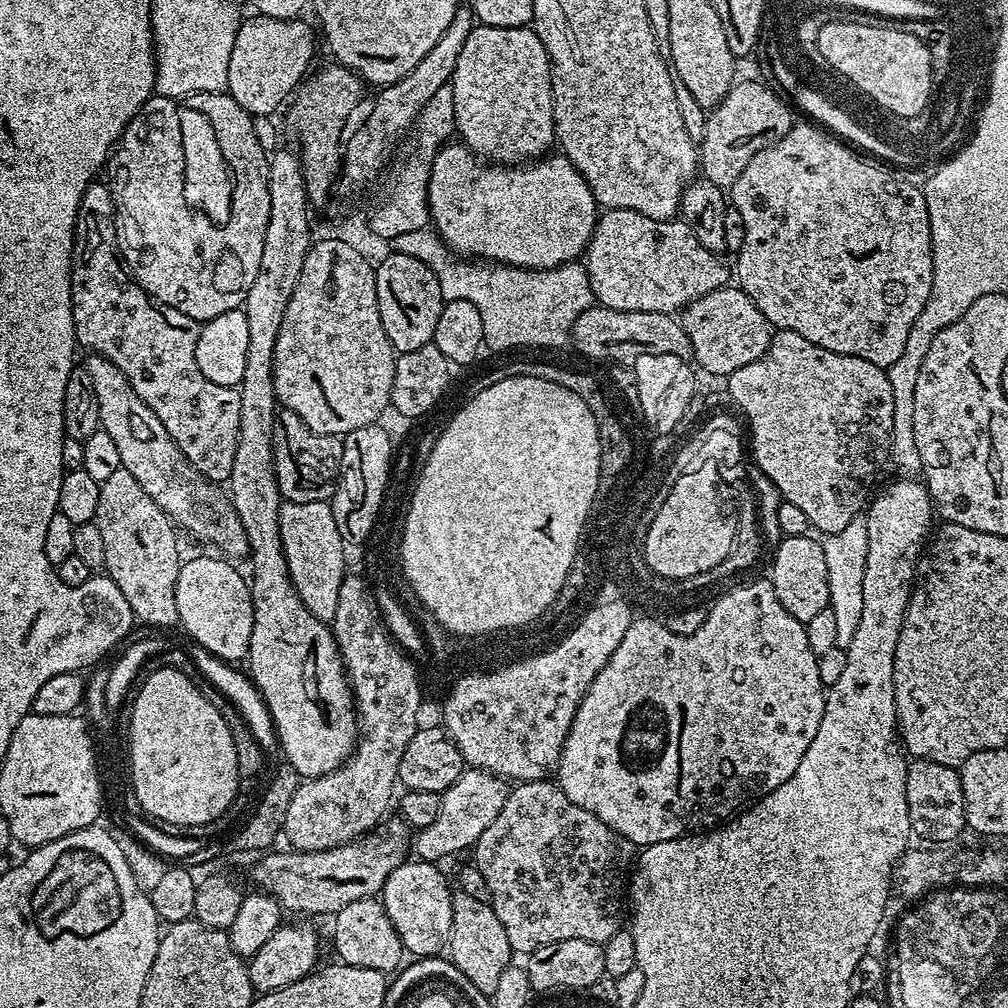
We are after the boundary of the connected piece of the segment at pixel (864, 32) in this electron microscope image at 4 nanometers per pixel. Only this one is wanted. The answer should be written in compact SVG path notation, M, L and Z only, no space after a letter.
M829 19L818 33L817 50L819 59L831 71L843 76L857 93L878 102L893 117L912 117L932 99L930 50L903 27L883 28L880 24Z

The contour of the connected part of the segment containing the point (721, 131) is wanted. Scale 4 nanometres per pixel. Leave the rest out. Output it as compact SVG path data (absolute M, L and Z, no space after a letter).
M737 79L726 94L726 98L722 98L720 105L707 113L706 130L703 138L698 142L698 168L703 179L714 182L714 186L719 188L731 189L732 183L740 177L742 170L746 170L750 158L754 158L758 150L774 143L791 130L794 123L793 109L786 103L785 97L775 87L772 88L767 88L756 80Z

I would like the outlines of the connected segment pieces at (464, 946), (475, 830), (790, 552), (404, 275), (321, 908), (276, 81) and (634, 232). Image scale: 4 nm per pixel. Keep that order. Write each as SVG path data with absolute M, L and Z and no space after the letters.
M459 890L453 891L451 939L454 941L451 945L452 960L456 963L457 970L478 991L491 993L499 975L514 960L512 947L506 938L506 930L502 930L502 922L498 922L498 914L494 914L491 903L470 898L470 895Z
M465 769L456 782L441 793L438 818L430 826L415 833L412 840L413 853L419 859L435 863L446 856L475 847L486 827L498 818L509 791L509 785L501 777L480 769Z
M811 535L785 536L775 545L776 553L772 556L772 573L770 579L778 594L778 602L794 618L807 622L826 610L830 598L830 586L826 574L826 554L819 539L812 540Z
M387 253L381 264L375 265L376 293L378 294L378 314L382 318L382 330L390 338L392 347L397 353L418 350L418 346L432 343L434 326L438 326L438 317L446 303L442 286L430 266L410 258L410 254Z
M399 818L392 819L389 819L379 830L365 835L359 842L339 844L337 848L327 848L324 852L265 851L257 859L261 860L252 868L252 880L257 884L255 887L277 900L281 909L288 911L289 908L292 912L309 912L312 916L328 917L342 910L342 906L350 902L358 902L358 898L383 893L386 878L390 878L390 874L394 874L394 870L398 870L398 866L405 863L407 856L404 855L409 855L410 852L410 836L404 821Z
M259 14L253 17L253 20L245 19L241 23L238 38L234 38L226 91L233 96L234 102L238 102L238 106L245 108L254 118L271 117L272 112L285 107L286 101L309 75L318 36L314 28L312 33L304 18L283 20Z
M610 208L596 217L596 225L588 247L582 256L582 263L590 278L595 303L602 308L614 310L646 310L647 312L679 313L698 298L725 287L730 280L730 268L720 261L717 253L706 250L698 242L698 234L683 218L655 220L638 214L638 210Z

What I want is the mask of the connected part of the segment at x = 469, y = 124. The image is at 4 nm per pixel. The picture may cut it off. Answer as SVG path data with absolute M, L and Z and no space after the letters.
M485 24L473 27L462 46L462 54L458 54L458 66L454 66L454 74L450 83L453 86L454 94L455 131L464 145L475 152L478 157L501 166L517 166L543 157L551 149L548 147L553 147L556 139L556 127L554 126L554 110L552 109L552 63L548 61L546 46L542 46L538 34L531 27L503 28L502 26L486 26Z

